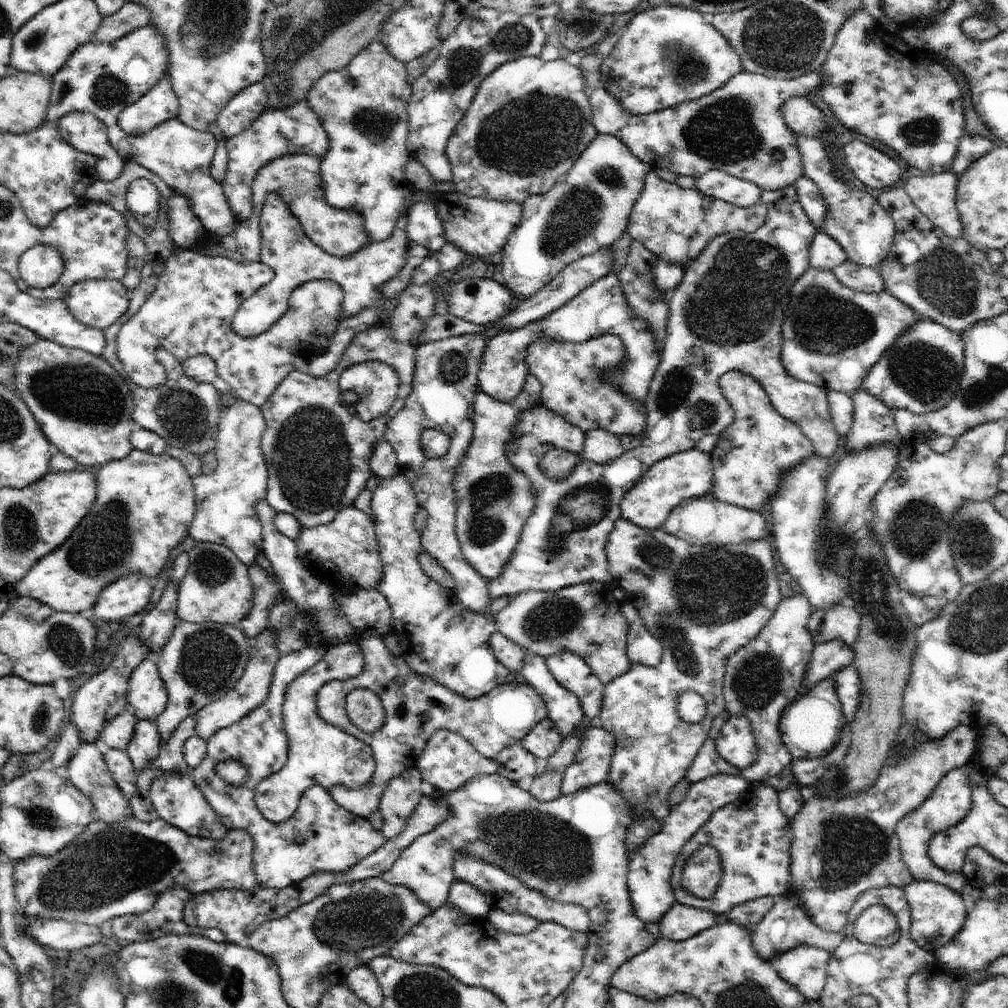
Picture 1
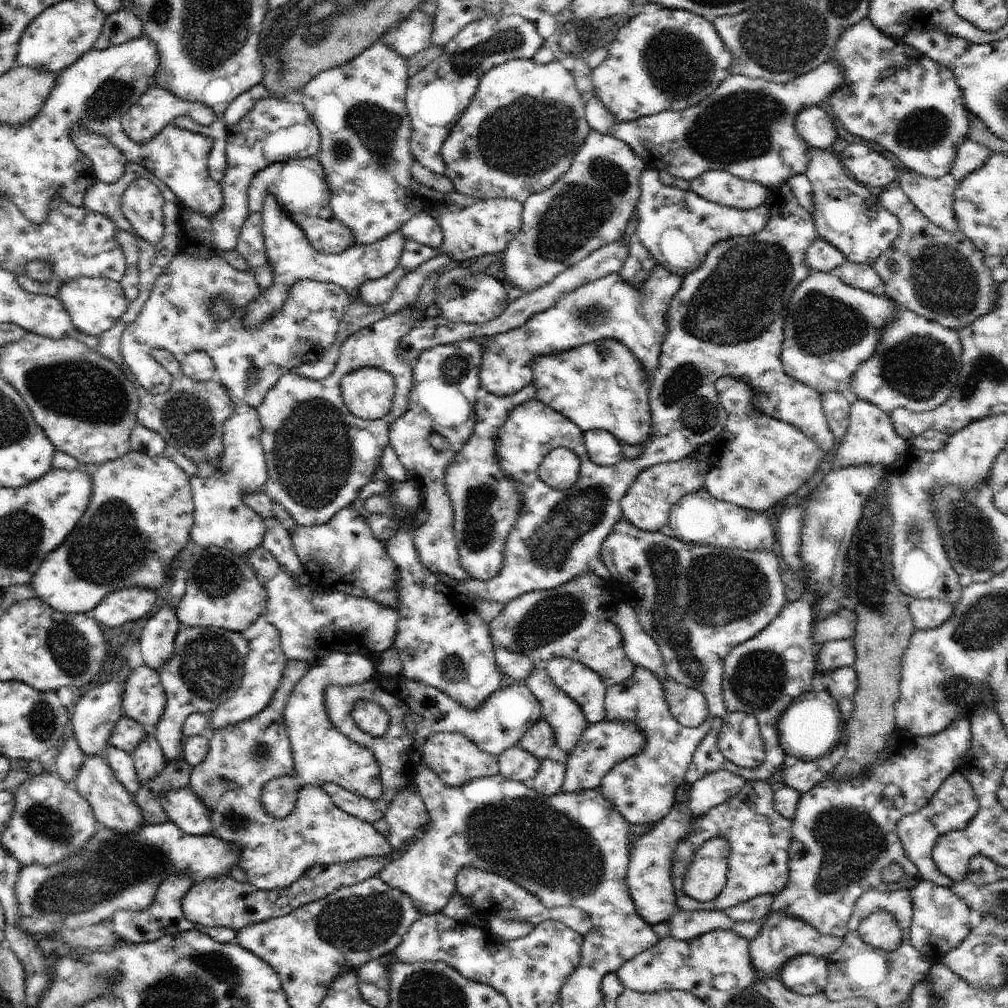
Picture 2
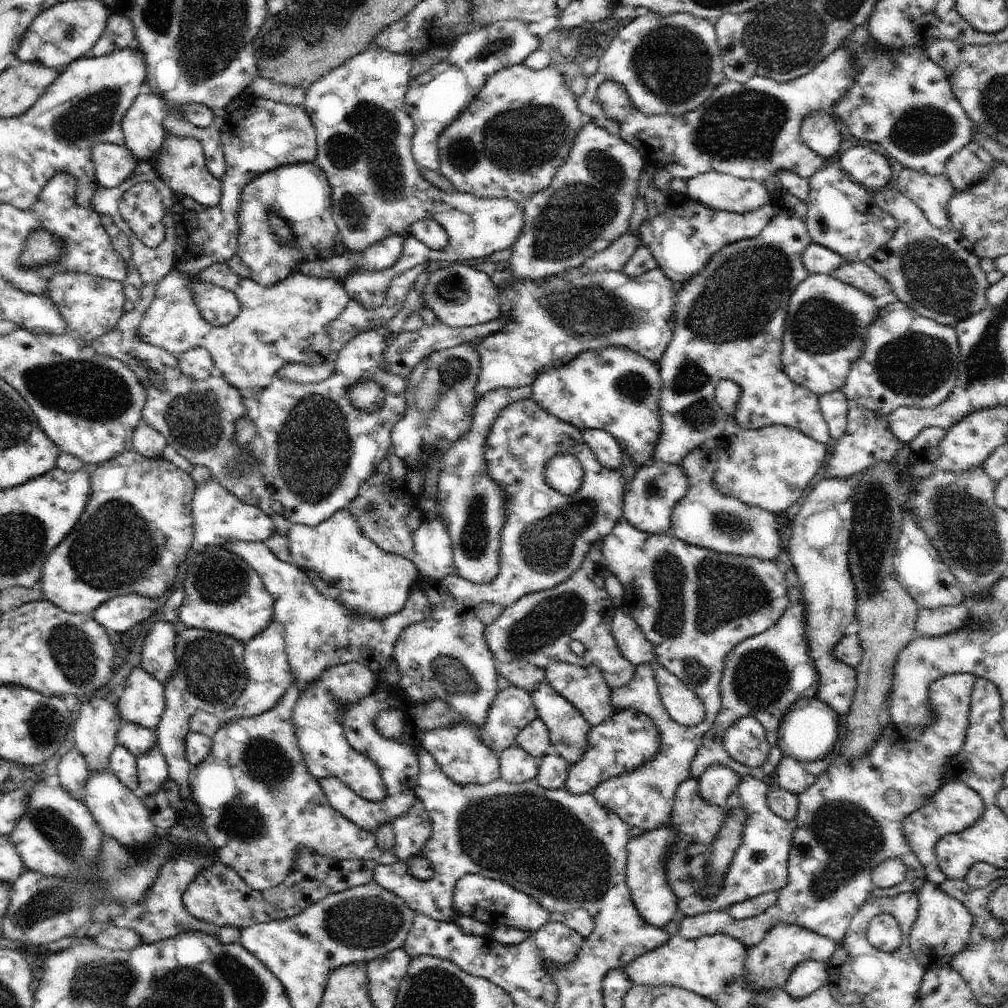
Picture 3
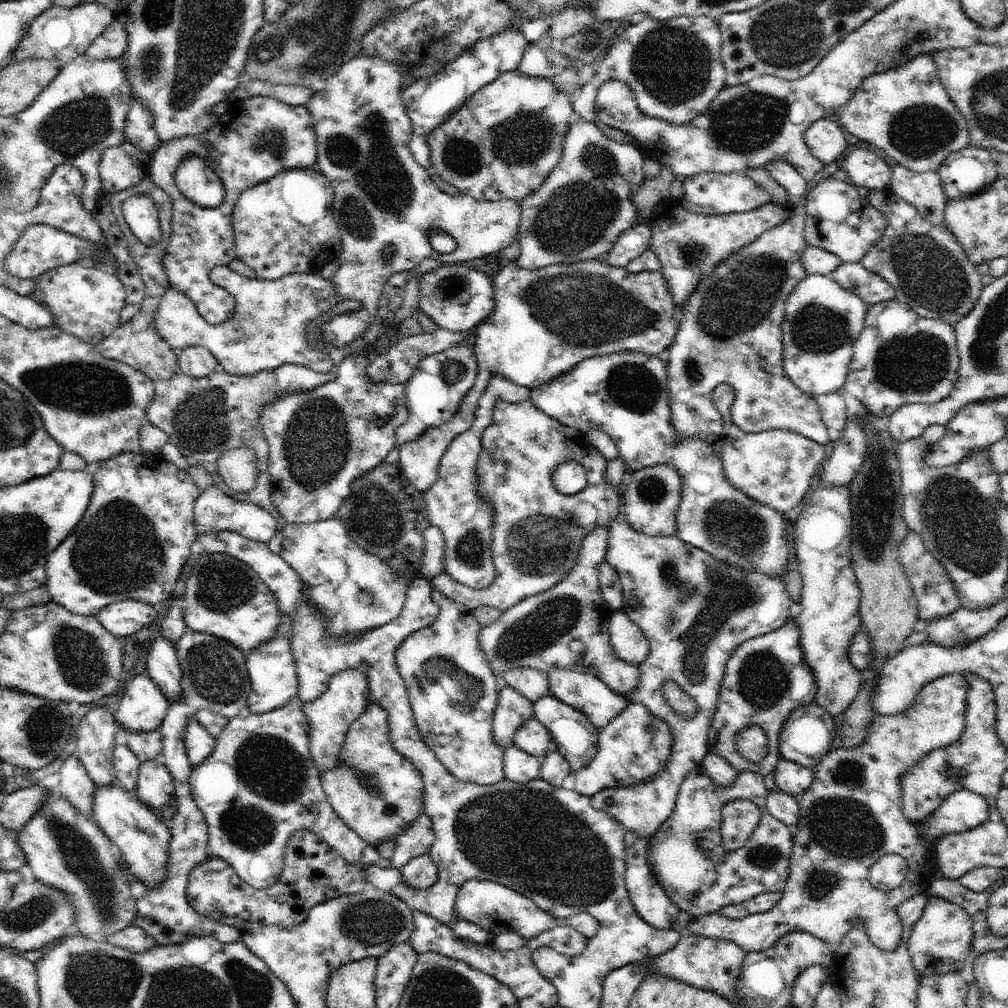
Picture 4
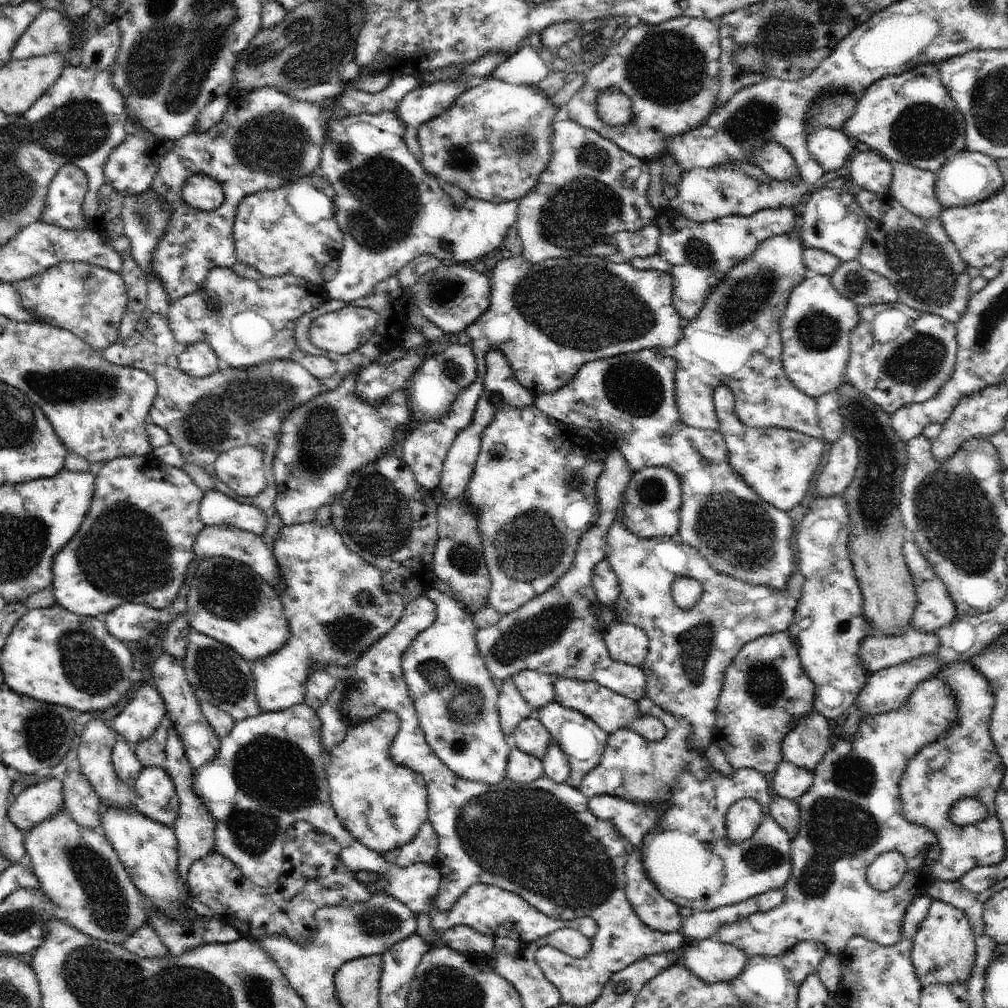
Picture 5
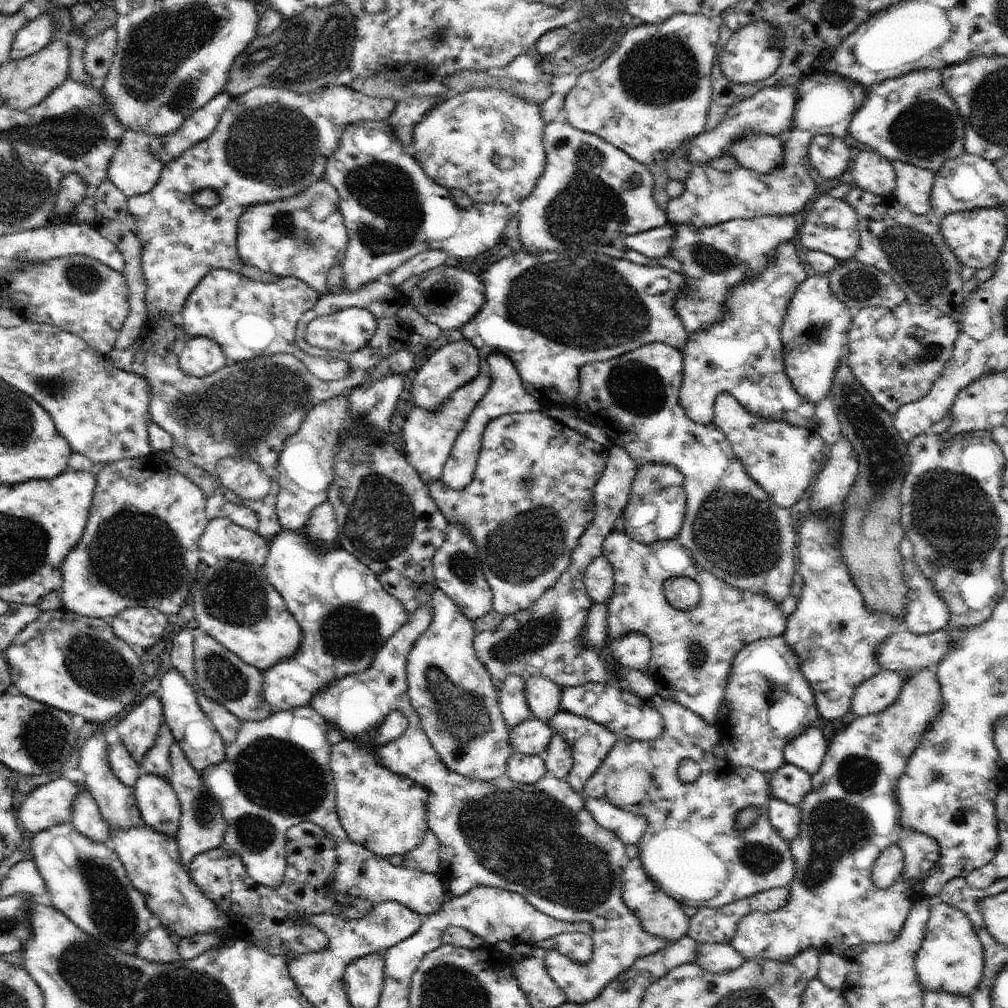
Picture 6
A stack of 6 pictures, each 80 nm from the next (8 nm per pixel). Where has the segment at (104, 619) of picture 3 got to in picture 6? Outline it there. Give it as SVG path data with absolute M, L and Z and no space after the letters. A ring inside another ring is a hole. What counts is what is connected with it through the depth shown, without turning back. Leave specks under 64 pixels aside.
M126 609L109 620L114 634L130 646L152 648L166 635L168 617L156 609Z

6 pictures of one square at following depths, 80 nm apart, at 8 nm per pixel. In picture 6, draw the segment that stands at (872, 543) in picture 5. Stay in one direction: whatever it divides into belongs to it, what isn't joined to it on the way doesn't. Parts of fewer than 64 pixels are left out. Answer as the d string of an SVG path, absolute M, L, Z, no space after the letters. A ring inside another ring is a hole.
M846 358L836 369L829 395L837 408L842 436L852 443L859 471L846 497L841 532L841 555L856 588L871 613L903 616L908 587L903 581L899 546L905 532L901 523L901 486L909 471L909 452L893 425L895 415L884 410L858 382Z

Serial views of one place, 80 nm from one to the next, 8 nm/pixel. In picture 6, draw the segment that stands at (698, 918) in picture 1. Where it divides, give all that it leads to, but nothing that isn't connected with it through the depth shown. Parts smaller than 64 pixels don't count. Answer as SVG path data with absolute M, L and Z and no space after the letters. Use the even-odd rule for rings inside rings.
M934 668L921 669L917 673L911 673L906 676L906 680L900 687L900 694L898 698L883 711L877 713L870 713L861 717L856 717L845 729L837 733L830 741L826 756L824 757L822 766L818 769L816 774L811 775L811 791L806 794L799 804L801 814L801 825L798 836L789 843L792 856L795 860L795 873L790 881L788 888L790 889L790 898L784 908L776 912L765 913L764 911L751 912L740 919L737 931L732 940L728 942L745 958L745 959L770 959L773 961L788 962L797 954L811 949L817 948L821 951L830 951L839 954L841 957L846 955L846 950L851 949L852 946L859 945L860 943L889 943L899 937L909 910L915 905L917 901L924 899L926 894L924 892L925 883L927 882L928 874L934 866L934 862L938 860L938 841L929 837L924 833L916 833L913 830L906 830L902 828L899 823L900 805L896 800L895 786L898 779L904 774L907 762L914 749L919 745L920 739L927 729L927 726L932 722L932 719L940 712L941 706L941 686ZM890 845L898 845L905 852L905 869L900 875L900 878L892 883L887 889L880 889L875 885L872 880L871 872L875 860L879 854Z

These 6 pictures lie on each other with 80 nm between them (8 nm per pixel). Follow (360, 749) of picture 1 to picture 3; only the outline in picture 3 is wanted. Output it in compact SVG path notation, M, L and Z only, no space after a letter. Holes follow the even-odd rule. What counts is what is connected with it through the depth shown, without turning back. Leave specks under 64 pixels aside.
M334 662L321 667L320 676L313 687L297 698L293 708L293 722L303 759L312 778L322 781L326 777L336 777L345 782L353 796L369 801L383 801L386 787L379 768L366 756L356 752L346 740L340 710L347 705L358 704L375 689L377 678L363 663Z

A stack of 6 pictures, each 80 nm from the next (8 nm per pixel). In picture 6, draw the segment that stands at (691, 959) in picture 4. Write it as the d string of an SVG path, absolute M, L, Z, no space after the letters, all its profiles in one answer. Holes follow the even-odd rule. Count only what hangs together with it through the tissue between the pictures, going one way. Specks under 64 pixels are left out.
M729 943L717 945L699 944L699 953L694 963L703 966L708 972L733 971L742 966L746 959Z

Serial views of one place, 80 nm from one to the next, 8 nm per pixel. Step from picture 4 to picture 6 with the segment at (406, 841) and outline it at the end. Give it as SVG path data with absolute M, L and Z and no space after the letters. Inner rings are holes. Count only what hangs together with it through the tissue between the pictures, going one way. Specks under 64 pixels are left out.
M426 831L423 843L413 851L407 852L403 858L401 866L439 876L441 858L438 838L432 831Z

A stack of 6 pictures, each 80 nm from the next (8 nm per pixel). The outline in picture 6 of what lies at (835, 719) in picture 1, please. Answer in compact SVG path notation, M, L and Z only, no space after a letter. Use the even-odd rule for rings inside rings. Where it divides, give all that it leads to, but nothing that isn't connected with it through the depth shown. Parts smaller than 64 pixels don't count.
M808 727L799 737L793 738L783 750L786 763L793 764L808 774L816 774L822 766L829 743L822 729Z

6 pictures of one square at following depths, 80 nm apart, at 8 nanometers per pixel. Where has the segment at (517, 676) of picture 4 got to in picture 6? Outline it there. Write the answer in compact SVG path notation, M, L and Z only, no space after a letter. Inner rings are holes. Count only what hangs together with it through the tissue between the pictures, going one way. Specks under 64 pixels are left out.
M539 674L525 678L525 695L534 718L548 722L561 708L561 694L555 682Z

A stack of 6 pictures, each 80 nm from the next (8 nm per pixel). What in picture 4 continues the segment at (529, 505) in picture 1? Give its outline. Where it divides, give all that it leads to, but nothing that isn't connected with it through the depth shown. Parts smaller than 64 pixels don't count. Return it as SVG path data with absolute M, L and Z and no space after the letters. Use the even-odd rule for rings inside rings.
M494 375L479 398L472 426L460 433L441 458L438 480L425 492L428 520L438 527L444 537L443 572L464 586L482 590L489 587L495 577L491 555L493 508L482 501L476 490L476 467L481 451L483 432L492 424L493 410L498 401L523 403L531 398L531 390L514 384L502 375Z

